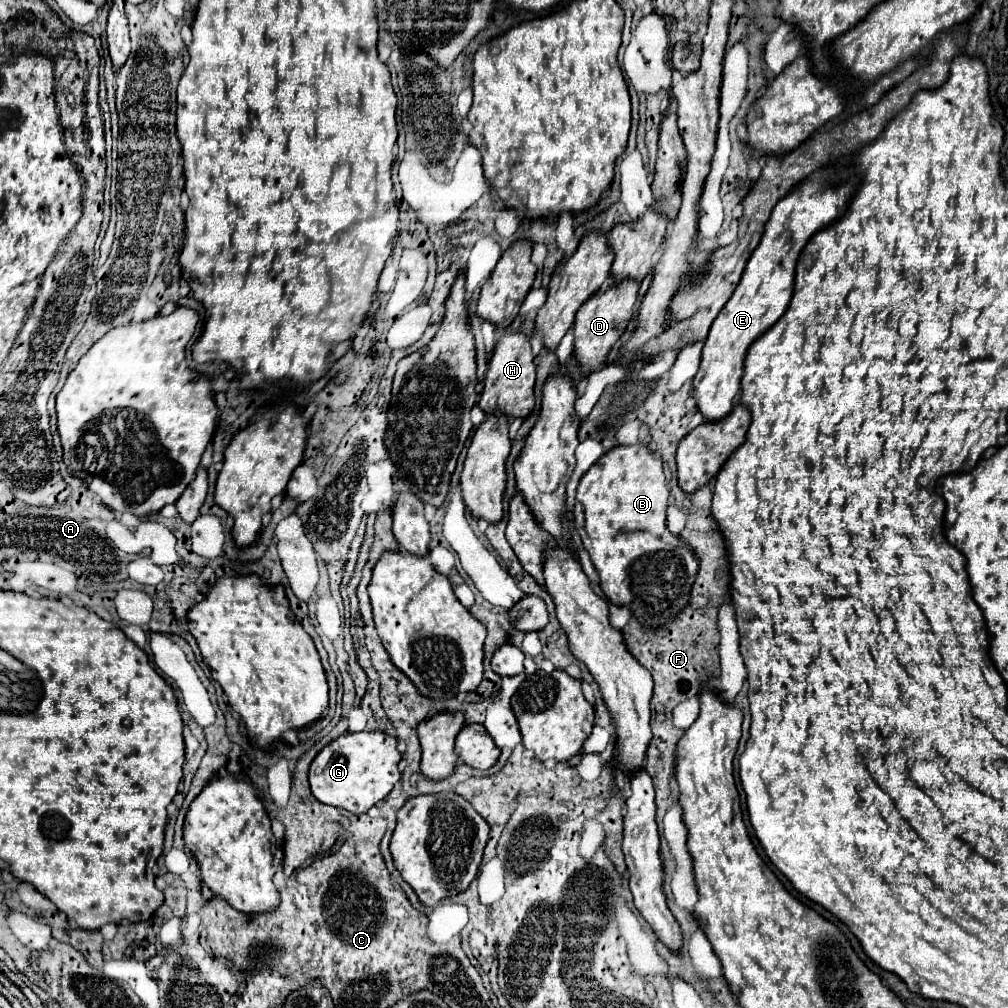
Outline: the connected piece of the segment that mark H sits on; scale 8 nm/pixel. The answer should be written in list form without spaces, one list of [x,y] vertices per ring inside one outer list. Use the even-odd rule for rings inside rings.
[[[496,327],[494,335],[496,345],[488,361],[488,373],[484,379],[484,391],[480,395],[478,407],[482,411],[526,417],[534,407],[534,381],[536,381],[536,365],[530,349],[530,339],[522,331],[514,331],[510,327]]]

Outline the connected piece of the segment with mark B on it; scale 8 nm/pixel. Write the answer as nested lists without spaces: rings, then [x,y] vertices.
[[[642,443],[610,449],[584,473],[576,491],[576,505],[584,509],[580,535],[600,575],[600,587],[610,603],[628,603],[644,629],[662,627],[684,611],[700,567],[696,553],[688,549],[686,555],[686,543],[666,527],[668,497],[662,461]]]

